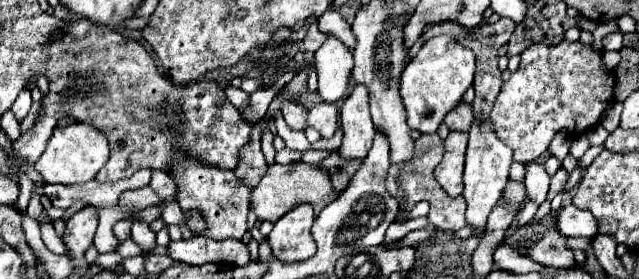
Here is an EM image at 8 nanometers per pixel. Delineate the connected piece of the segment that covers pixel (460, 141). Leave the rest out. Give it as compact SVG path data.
M451 131L443 141L445 155L441 163L435 167L435 179L445 189L449 197L457 197L463 193L463 163L467 149L467 133Z

